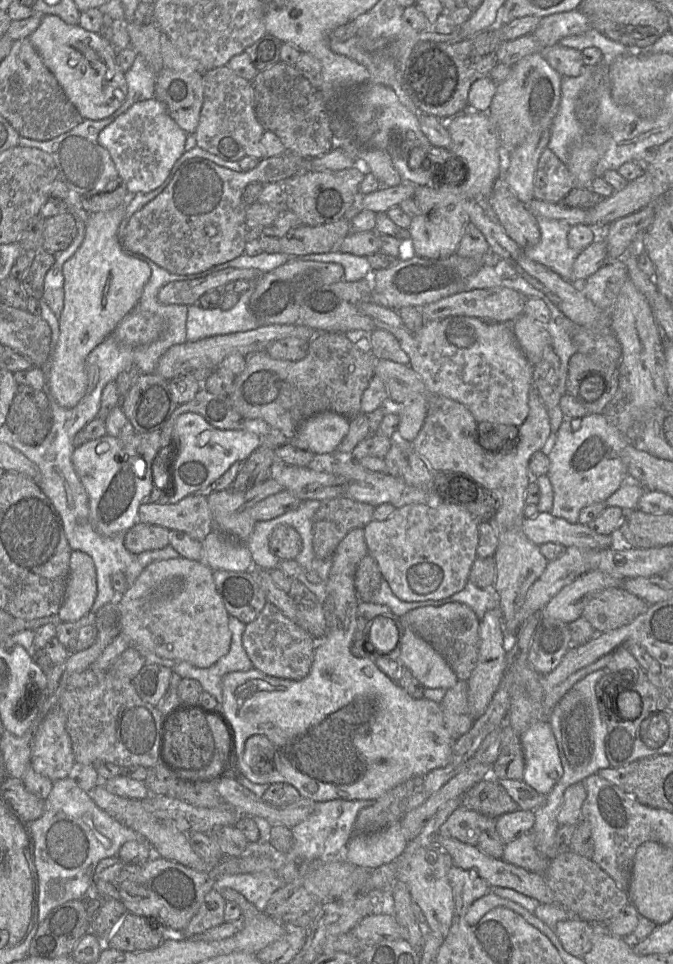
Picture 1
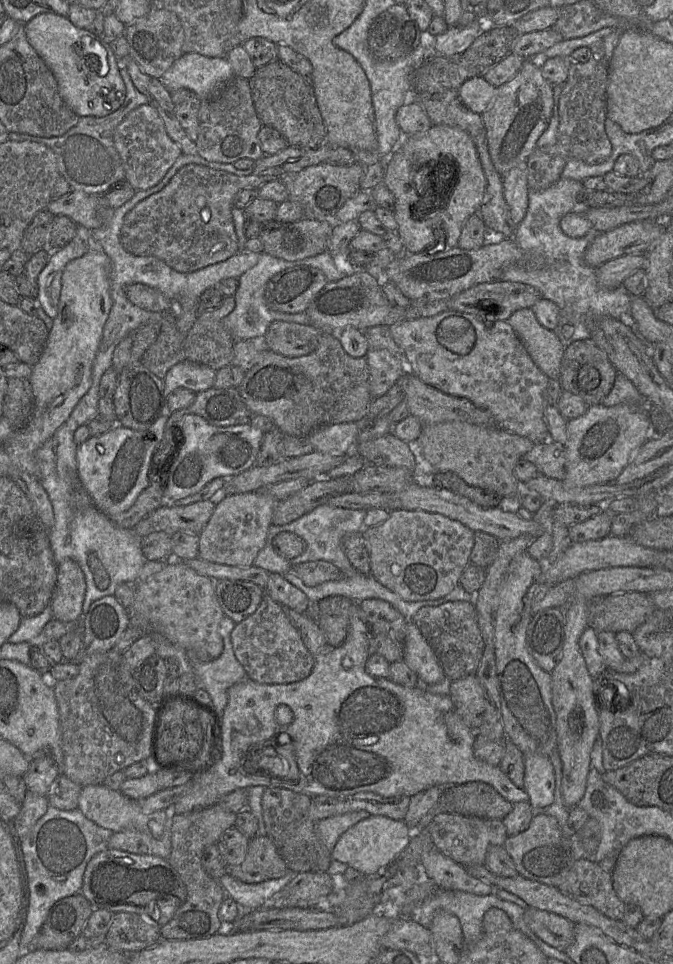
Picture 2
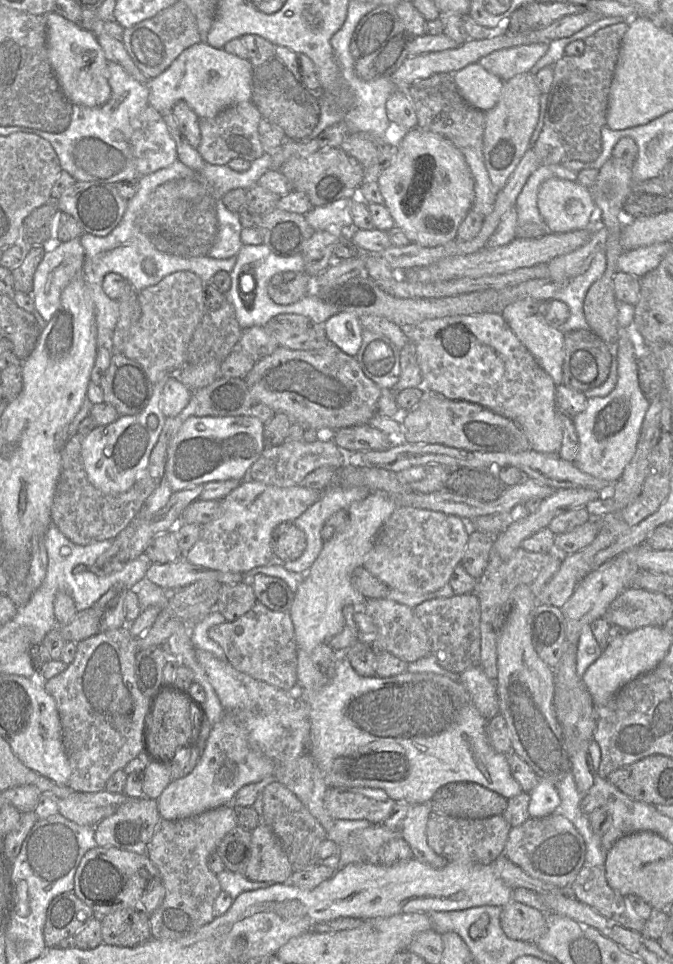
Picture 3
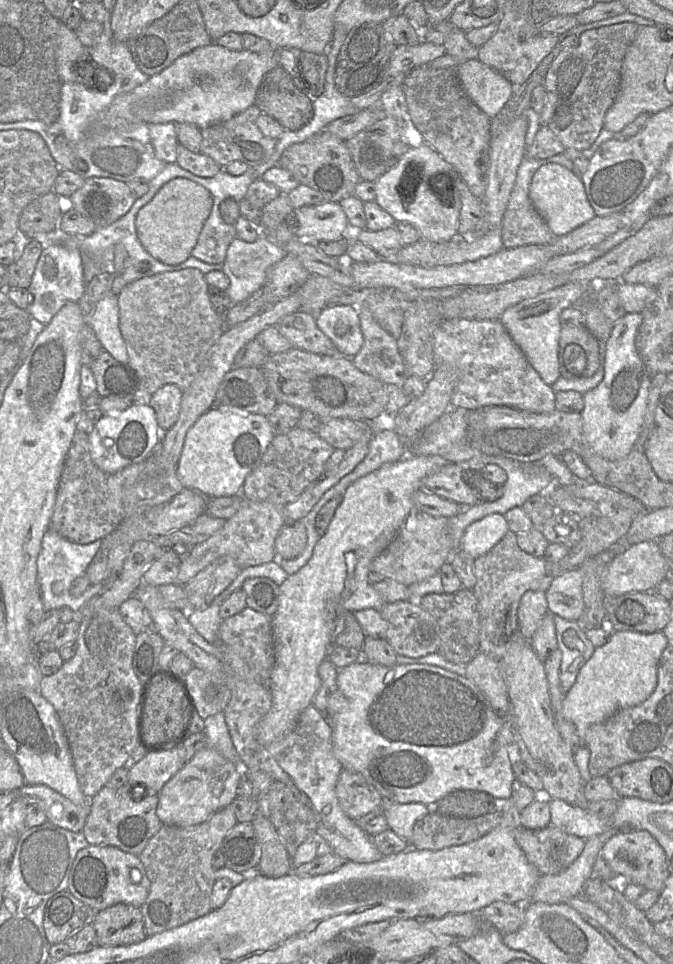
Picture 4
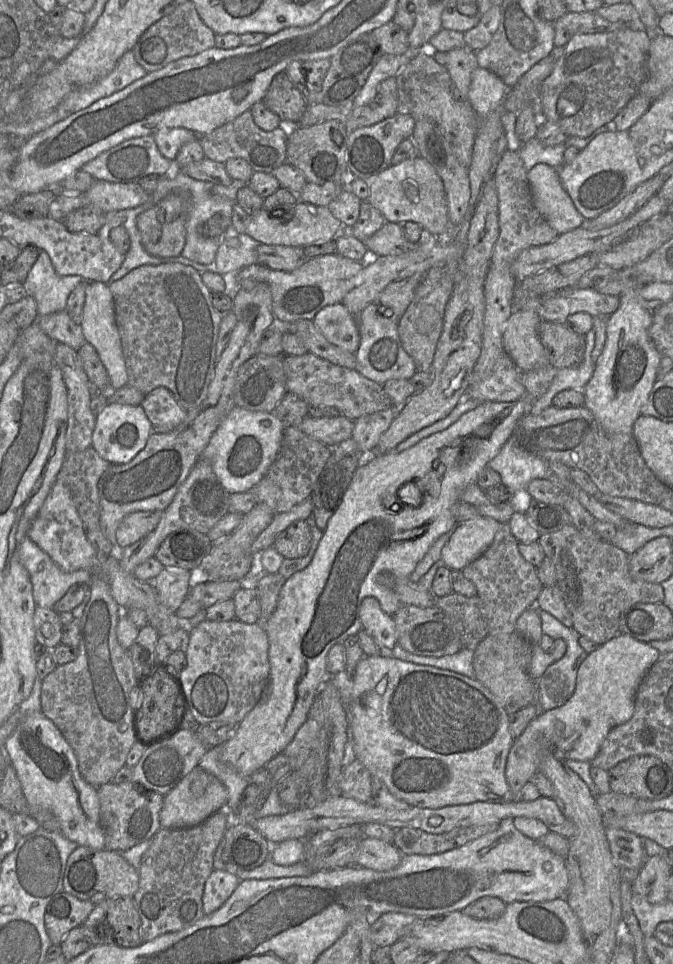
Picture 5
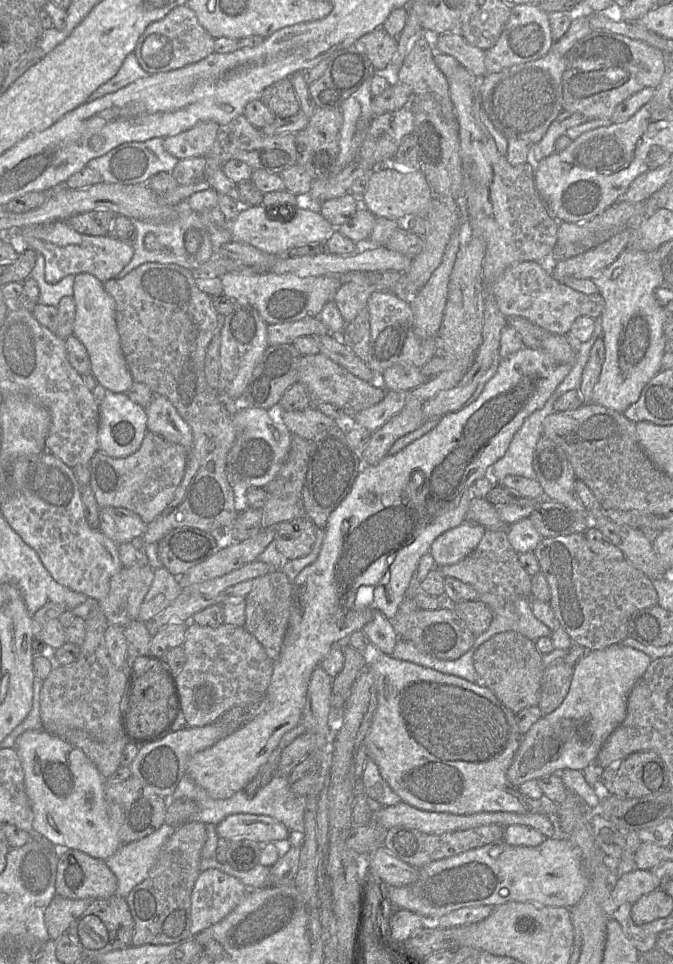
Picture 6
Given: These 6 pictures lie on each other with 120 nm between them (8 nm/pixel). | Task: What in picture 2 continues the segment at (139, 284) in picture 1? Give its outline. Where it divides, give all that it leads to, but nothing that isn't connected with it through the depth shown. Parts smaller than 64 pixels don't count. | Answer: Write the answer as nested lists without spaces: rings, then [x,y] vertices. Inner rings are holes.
[[[92,233],[89,238],[89,250],[81,257],[71,260],[64,268],[62,274],[62,284],[61,284],[61,294],[58,305],[58,312],[56,317],[53,319],[53,326],[49,330],[47,343],[45,349],[39,359],[39,361],[32,367],[32,373],[29,378],[29,382],[32,387],[33,396],[34,396],[34,409],[29,423],[26,427],[18,430],[14,430],[13,433],[4,441],[2,445],[7,455],[11,461],[22,471],[25,471],[38,478],[38,467],[36,463],[35,453],[39,447],[41,447],[48,439],[50,439],[55,431],[69,418],[74,407],[80,401],[80,399],[86,394],[91,385],[91,376],[92,376],[92,365],[97,353],[99,343],[102,338],[102,332],[105,325],[105,322],[109,316],[109,312],[112,307],[112,299],[110,296],[110,273],[112,270],[112,263],[107,254],[102,250],[98,243],[93,240]]]

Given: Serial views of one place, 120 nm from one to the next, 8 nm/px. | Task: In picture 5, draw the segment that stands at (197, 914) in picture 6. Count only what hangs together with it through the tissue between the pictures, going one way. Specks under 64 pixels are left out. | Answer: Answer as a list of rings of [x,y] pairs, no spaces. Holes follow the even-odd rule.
[[[214,870],[205,882],[202,904],[204,915],[218,910],[238,887],[239,879],[222,870]]]

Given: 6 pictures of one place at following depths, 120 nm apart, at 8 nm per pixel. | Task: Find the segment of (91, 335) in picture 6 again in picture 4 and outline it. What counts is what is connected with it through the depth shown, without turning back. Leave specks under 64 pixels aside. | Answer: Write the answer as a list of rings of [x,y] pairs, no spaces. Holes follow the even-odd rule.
[[[106,293],[97,302],[89,323],[103,349],[115,360],[128,364],[128,355],[119,328],[119,306],[117,295]]]

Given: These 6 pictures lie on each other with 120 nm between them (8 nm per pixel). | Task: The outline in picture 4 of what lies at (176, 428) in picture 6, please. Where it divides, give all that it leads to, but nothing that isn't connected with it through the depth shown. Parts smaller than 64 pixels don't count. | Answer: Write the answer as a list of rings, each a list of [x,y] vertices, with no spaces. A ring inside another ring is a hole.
[[[166,384],[154,392],[148,404],[154,409],[162,432],[169,430],[178,420],[183,391],[174,384]]]

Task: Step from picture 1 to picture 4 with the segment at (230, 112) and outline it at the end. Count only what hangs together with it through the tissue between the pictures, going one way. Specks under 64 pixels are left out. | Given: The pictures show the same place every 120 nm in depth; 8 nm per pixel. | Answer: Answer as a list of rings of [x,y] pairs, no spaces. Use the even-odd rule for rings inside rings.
[[[252,105],[231,119],[200,129],[202,141],[200,153],[212,158],[222,168],[233,161],[241,161],[249,167],[266,163],[274,153],[277,139],[265,136],[256,125],[256,120],[262,112]]]

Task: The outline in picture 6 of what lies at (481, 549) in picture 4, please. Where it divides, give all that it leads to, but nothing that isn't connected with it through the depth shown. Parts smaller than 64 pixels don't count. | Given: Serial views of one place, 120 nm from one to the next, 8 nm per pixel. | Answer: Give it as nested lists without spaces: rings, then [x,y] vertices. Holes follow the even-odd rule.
[[[462,523],[438,536],[430,548],[436,567],[456,564],[466,558],[477,548],[485,531],[482,526]]]

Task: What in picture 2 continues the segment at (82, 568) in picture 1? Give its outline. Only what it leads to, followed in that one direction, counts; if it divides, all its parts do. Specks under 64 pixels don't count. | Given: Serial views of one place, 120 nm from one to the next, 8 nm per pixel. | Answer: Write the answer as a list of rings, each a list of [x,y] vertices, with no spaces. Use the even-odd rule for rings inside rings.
[[[71,559],[59,564],[57,583],[51,601],[54,618],[77,623],[83,616],[85,591],[86,582],[80,566]]]

